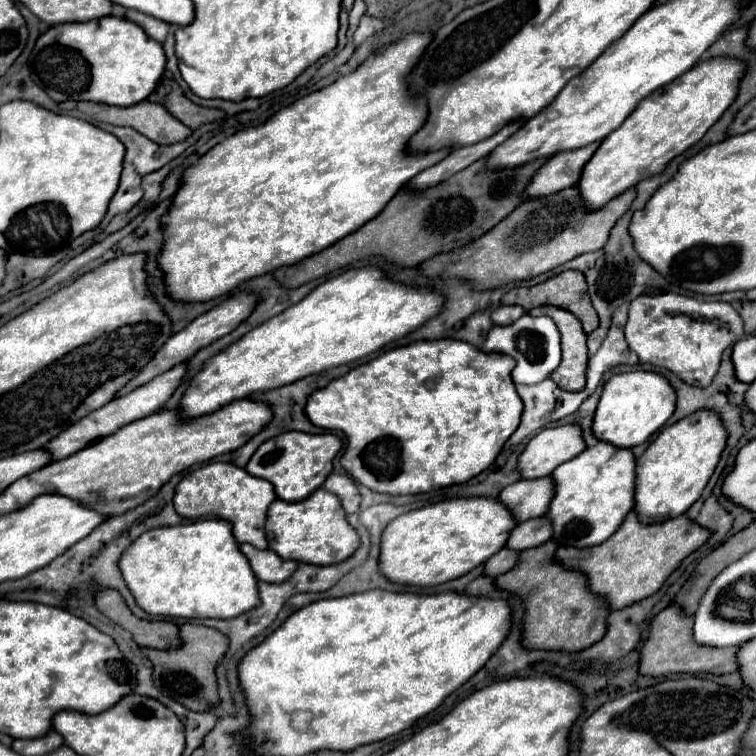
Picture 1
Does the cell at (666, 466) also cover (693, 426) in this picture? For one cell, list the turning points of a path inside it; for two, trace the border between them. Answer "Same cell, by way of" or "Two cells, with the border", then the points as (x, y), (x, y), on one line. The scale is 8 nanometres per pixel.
Same cell, by way of (680, 464)

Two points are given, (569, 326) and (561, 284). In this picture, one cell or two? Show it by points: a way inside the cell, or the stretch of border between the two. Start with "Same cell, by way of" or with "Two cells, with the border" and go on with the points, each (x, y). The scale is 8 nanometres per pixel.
Two cells, with the border (529, 313), (532, 309), (539, 306), (551, 305), (563, 308), (563, 310), (572, 312), (580, 320), (583, 330), (588, 335)

